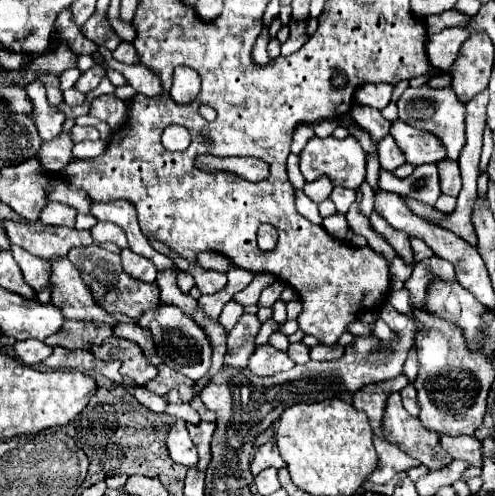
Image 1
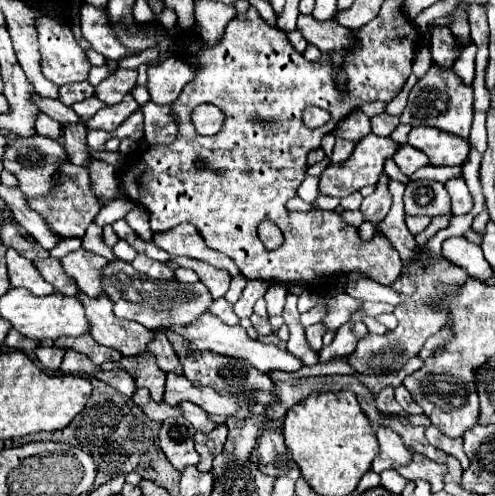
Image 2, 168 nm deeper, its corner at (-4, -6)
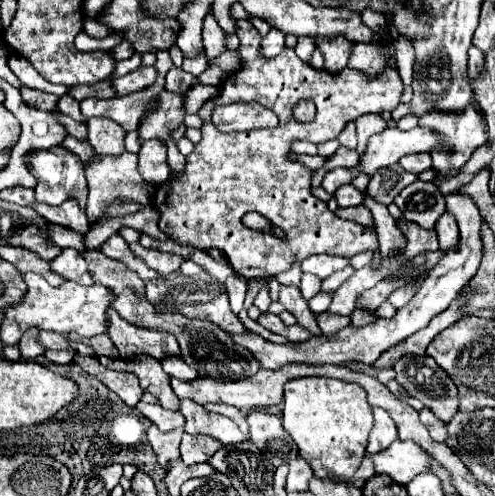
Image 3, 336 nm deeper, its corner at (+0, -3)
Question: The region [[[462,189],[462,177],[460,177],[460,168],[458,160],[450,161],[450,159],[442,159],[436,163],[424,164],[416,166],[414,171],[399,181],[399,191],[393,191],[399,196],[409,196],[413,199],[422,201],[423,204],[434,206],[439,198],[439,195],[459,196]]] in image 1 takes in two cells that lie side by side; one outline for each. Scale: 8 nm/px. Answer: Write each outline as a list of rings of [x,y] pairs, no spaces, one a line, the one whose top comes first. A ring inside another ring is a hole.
[[[445,158],[437,162],[437,167],[442,194],[458,197],[460,189],[462,189],[458,160],[450,161]]]
[[[437,164],[416,166],[411,175],[399,181],[399,191],[393,193],[413,197],[423,204],[434,206],[439,195],[442,194]]]

